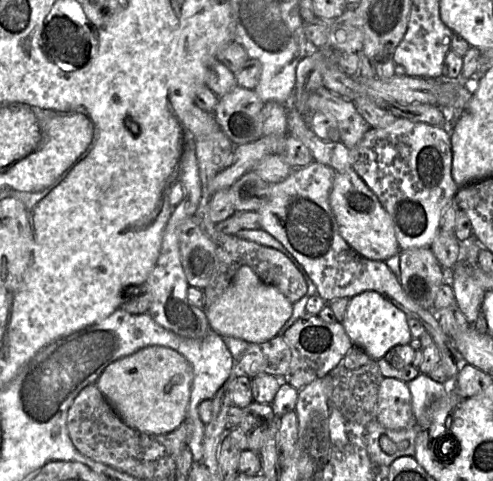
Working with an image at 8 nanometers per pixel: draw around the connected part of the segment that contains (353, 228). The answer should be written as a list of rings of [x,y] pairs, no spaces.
[[[353,169],[336,172],[329,203],[341,237],[363,257],[386,261],[401,251],[389,214]]]

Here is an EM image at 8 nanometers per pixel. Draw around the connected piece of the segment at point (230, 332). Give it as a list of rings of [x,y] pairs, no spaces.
[[[240,267],[224,293],[205,310],[211,329],[220,336],[231,336],[248,343],[266,342],[278,332],[292,314],[293,303],[274,286],[265,284],[248,267]]]

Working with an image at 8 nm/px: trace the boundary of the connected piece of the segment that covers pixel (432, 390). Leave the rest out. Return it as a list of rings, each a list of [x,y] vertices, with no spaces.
[[[419,374],[406,382],[412,396],[412,410],[415,419],[425,412],[425,408],[433,401],[444,397],[450,389],[448,385],[432,380],[427,374]]]

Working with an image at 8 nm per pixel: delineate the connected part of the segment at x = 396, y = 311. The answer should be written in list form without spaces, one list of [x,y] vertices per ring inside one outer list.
[[[376,291],[351,297],[341,324],[353,345],[362,348],[372,360],[379,360],[394,346],[409,344],[412,340],[407,314]]]

